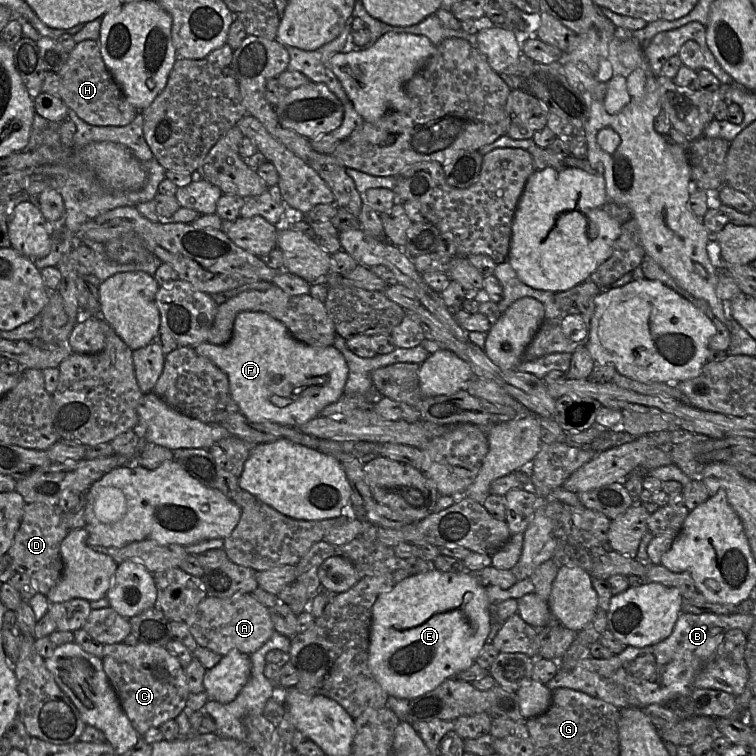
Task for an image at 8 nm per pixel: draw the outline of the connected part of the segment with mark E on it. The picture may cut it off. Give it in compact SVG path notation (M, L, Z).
M434 568L411 574L381 593L372 607L369 669L389 696L414 699L473 665L486 643L490 628L489 600L485 587L470 572L443 572Z

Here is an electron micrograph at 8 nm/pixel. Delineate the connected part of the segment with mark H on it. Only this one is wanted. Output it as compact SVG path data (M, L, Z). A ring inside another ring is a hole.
M97 40L76 44L64 67L58 73L47 74L42 92L60 98L80 119L95 126L126 126L138 113L107 69Z

